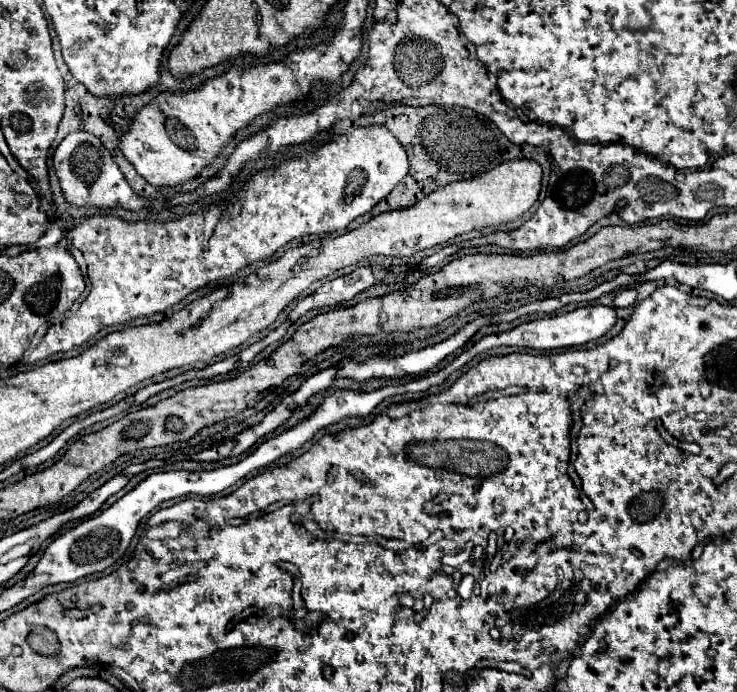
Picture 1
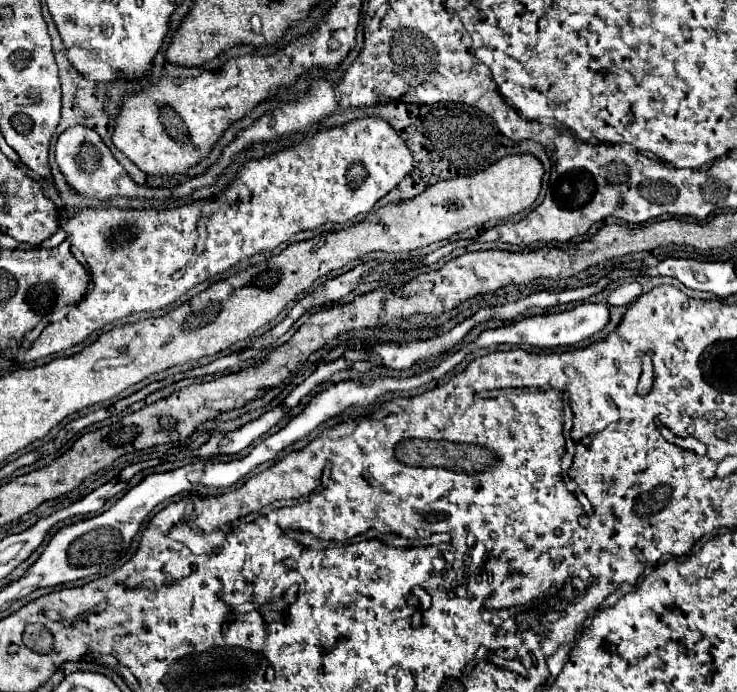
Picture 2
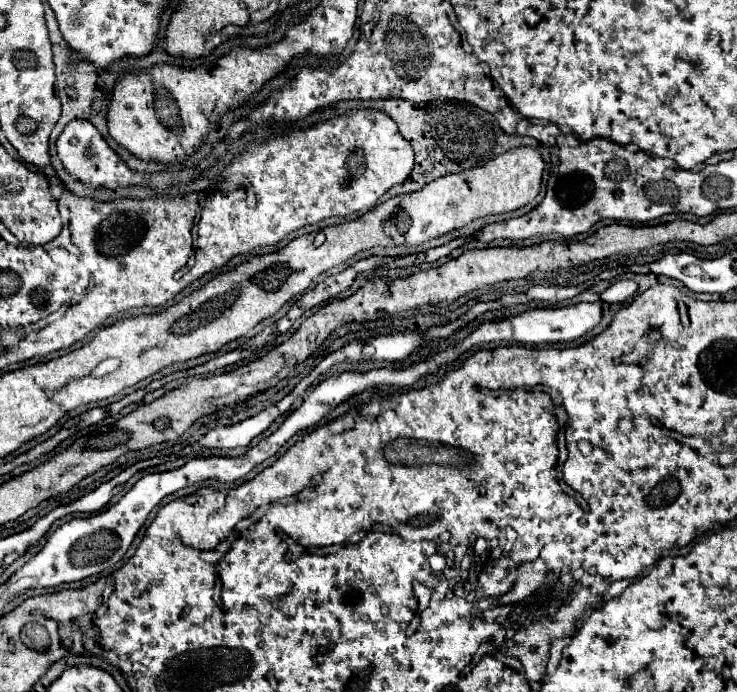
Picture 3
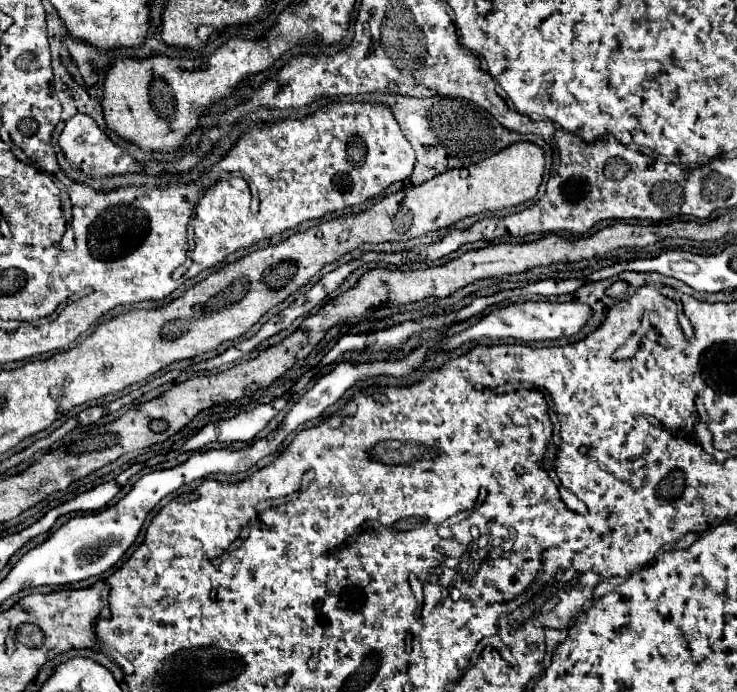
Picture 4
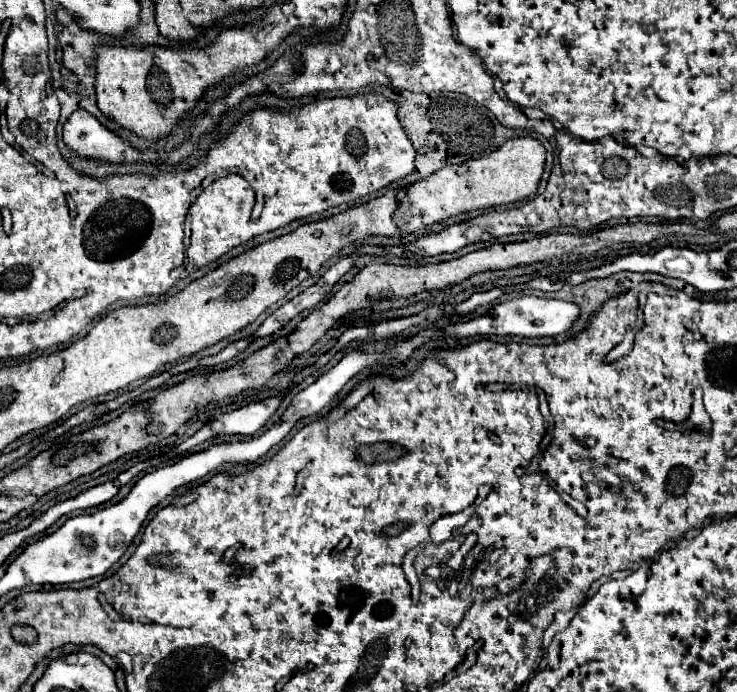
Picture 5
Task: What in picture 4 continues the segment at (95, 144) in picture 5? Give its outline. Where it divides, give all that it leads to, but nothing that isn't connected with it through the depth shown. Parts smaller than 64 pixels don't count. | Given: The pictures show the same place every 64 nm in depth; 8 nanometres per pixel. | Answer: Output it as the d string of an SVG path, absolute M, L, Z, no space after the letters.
M76 114L72 116L62 134L60 134L60 140L58 144L62 146L64 154L68 156L68 160L80 168L82 172L90 174L90 176L108 176L108 174L126 174L126 172L140 172L142 166L118 144L114 144L100 128L98 124L86 116L86 114Z

